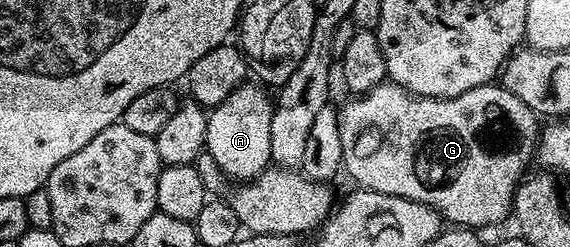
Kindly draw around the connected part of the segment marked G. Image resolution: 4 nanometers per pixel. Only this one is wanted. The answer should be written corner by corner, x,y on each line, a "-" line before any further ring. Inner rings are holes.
384,82
366,95
359,94
348,102
344,108
338,109
339,125
341,126
341,146
343,147
343,166
346,175
351,175
356,180
360,189
376,192
377,194
393,194
397,198
416,200
429,206
443,217
451,226
462,226
472,230
480,230
486,224
499,224
503,219
510,217
515,202
515,189
519,187
528,171
527,163
532,163
537,152
541,120
534,110
530,109
520,98
510,93
502,83
492,82
482,84
473,90
465,90
465,94
457,94
452,100
438,100
432,96
416,96
406,92
399,84

